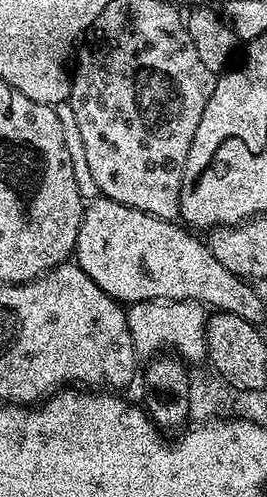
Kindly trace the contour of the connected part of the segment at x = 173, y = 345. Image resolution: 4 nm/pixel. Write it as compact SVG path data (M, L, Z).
M171 300L133 302L127 307L127 312L130 336L134 340L134 348L141 359L151 359L161 352L175 352L184 360L189 360L188 358L203 359L207 355L208 345L204 339L206 310L200 302L174 302Z

